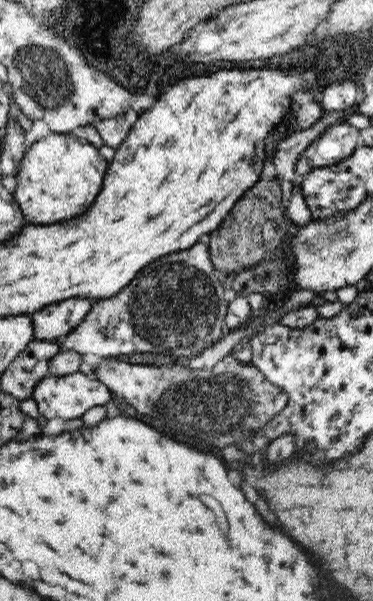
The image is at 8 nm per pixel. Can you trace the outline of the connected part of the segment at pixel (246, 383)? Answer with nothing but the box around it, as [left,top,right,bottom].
[95,354,288,448]

